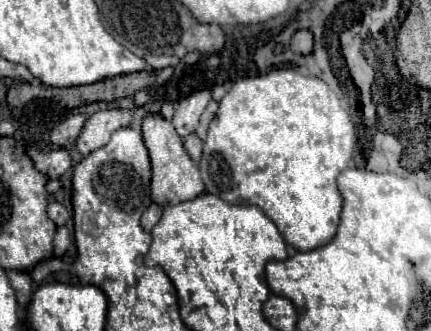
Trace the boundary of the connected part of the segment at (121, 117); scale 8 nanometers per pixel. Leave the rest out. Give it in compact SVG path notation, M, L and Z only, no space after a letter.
M113 109L113 111L97 111L93 113L87 123L81 129L81 135L77 137L77 151L87 157L91 151L103 147L113 131L119 127L125 127L131 123L131 111L129 109Z

